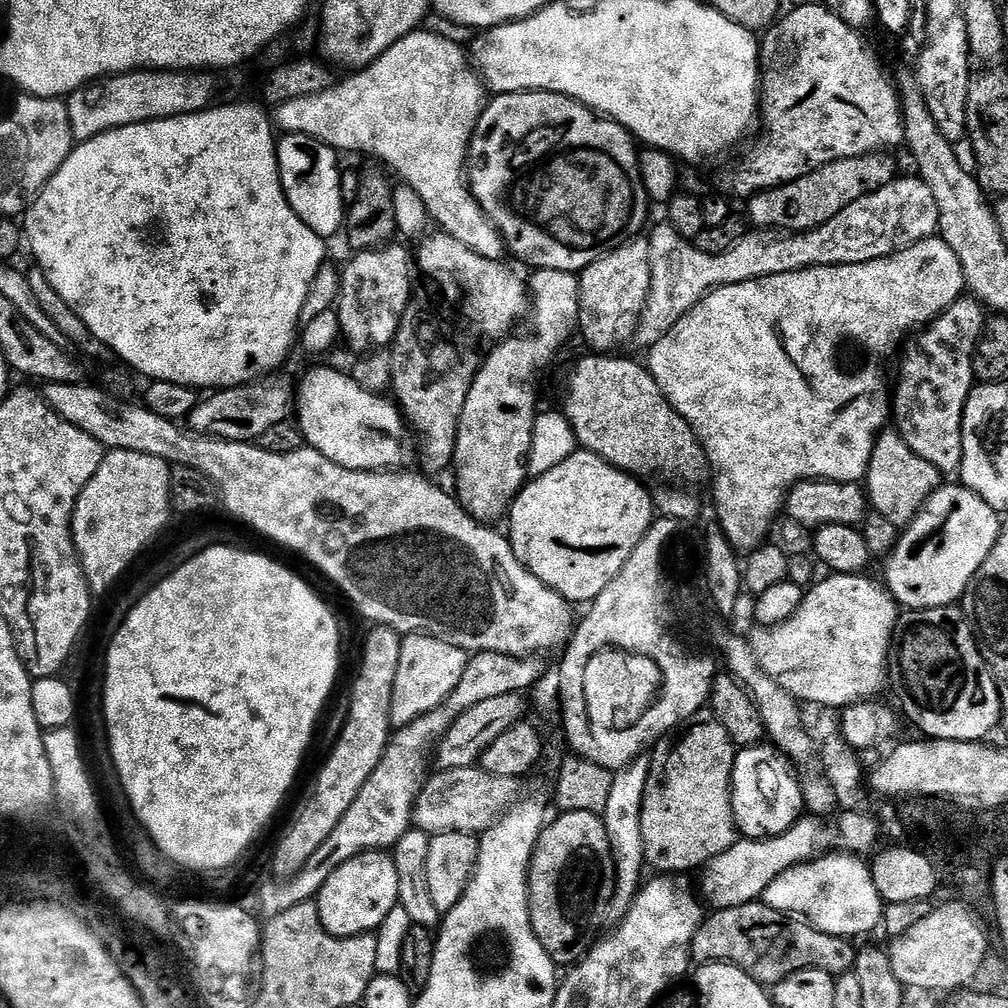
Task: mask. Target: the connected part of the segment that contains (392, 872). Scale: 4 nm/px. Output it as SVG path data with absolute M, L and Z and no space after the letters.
M387 851L364 852L360 856L350 858L326 878L319 896L314 900L318 914L322 918L322 926L331 936L361 936L363 932L375 933L387 915L399 905L398 870L394 866L391 855Z

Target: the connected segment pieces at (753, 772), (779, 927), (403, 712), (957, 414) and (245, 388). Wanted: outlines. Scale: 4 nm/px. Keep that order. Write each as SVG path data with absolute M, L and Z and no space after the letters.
M761 742L744 746L737 751L732 771L732 808L736 811L738 824L749 837L767 838L780 836L801 819L806 808L806 792L800 789L801 781L793 775L794 769L787 756L775 747Z
M753 902L713 911L692 940L692 956L700 962L738 964L755 980L779 982L803 968L820 968L833 974L841 974L847 968L849 971L858 953L850 945L847 939L822 933L799 916L779 912L763 902Z
M426 632L407 633L400 642L398 674L394 674L394 694L390 698L390 718L393 729L405 728L418 717L425 716L430 710L439 708L458 686L458 682L462 682L462 674L466 670L469 659L469 653L464 649L454 646L449 640L444 640L440 636L430 636Z
M975 298L955 300L925 329L916 352L904 356L896 412L904 421L898 431L905 442L940 474L959 473L962 462L962 418L976 380L974 354L986 323L986 309Z
M253 382L251 384L242 384L238 388L222 388L213 391L211 394L197 403L196 408L186 418L186 424L193 433L201 436L211 436L214 440L231 440L234 444L247 444L254 442L270 426L278 426L289 419L290 409L294 404L294 396L284 384L264 384L268 382Z

